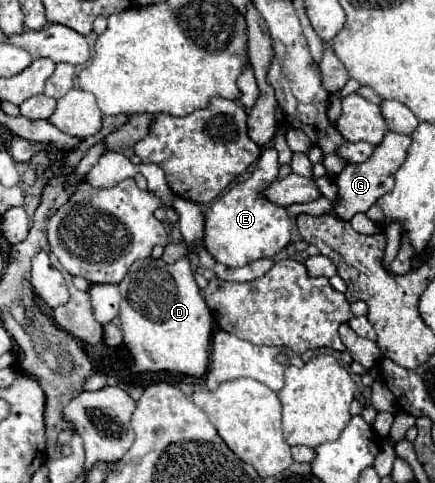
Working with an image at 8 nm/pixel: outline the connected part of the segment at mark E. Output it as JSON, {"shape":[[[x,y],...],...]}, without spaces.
{"shape":[[[265,148],[259,156],[259,162],[249,176],[249,180],[233,186],[229,192],[219,196],[209,212],[205,214],[205,248],[209,254],[225,266],[245,266],[259,258],[271,258],[283,250],[291,240],[291,218],[285,208],[269,202],[263,196],[263,190],[277,178],[279,162],[277,150]]]}

